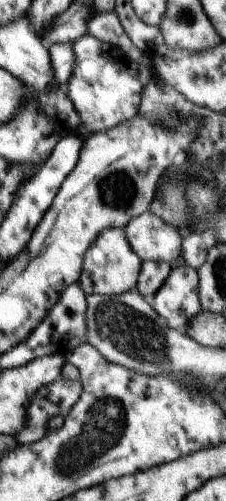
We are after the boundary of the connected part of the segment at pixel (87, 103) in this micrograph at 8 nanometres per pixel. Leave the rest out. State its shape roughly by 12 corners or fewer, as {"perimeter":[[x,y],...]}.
{"perimeter":[[88,34],[67,94],[84,127],[139,114],[139,64]]}

